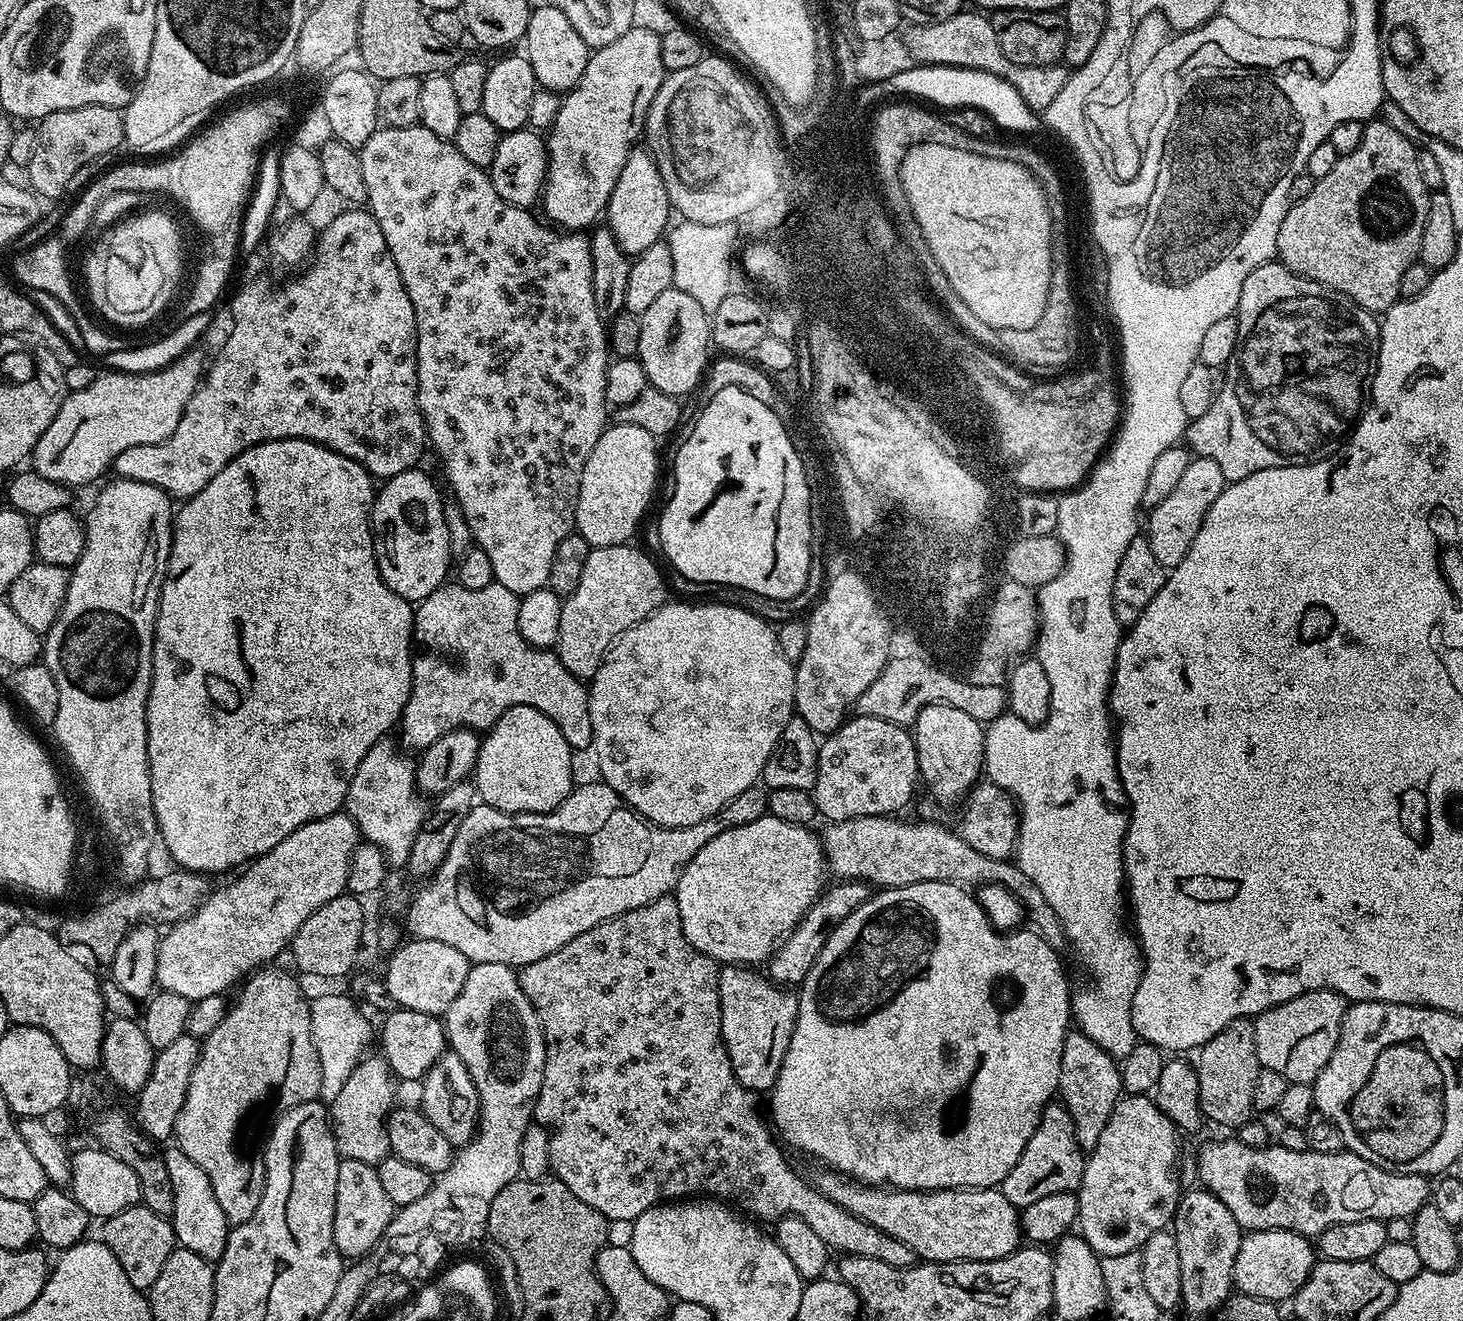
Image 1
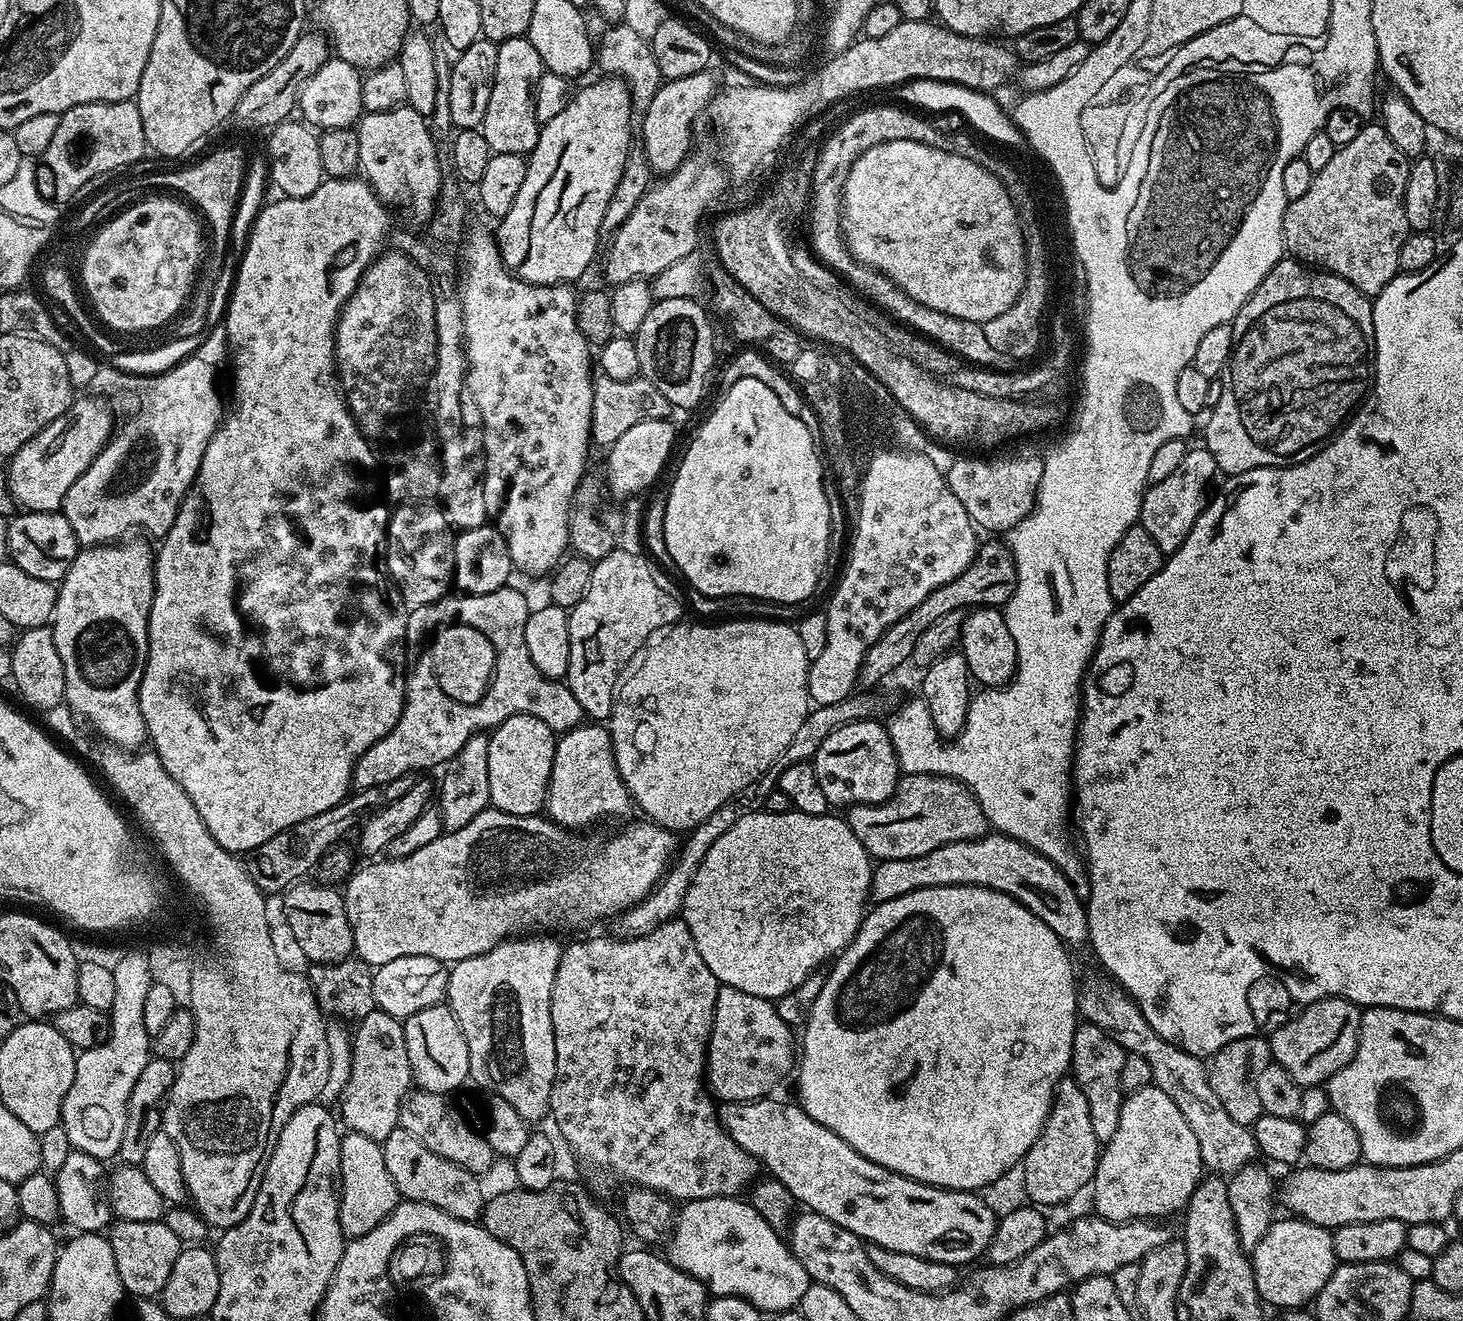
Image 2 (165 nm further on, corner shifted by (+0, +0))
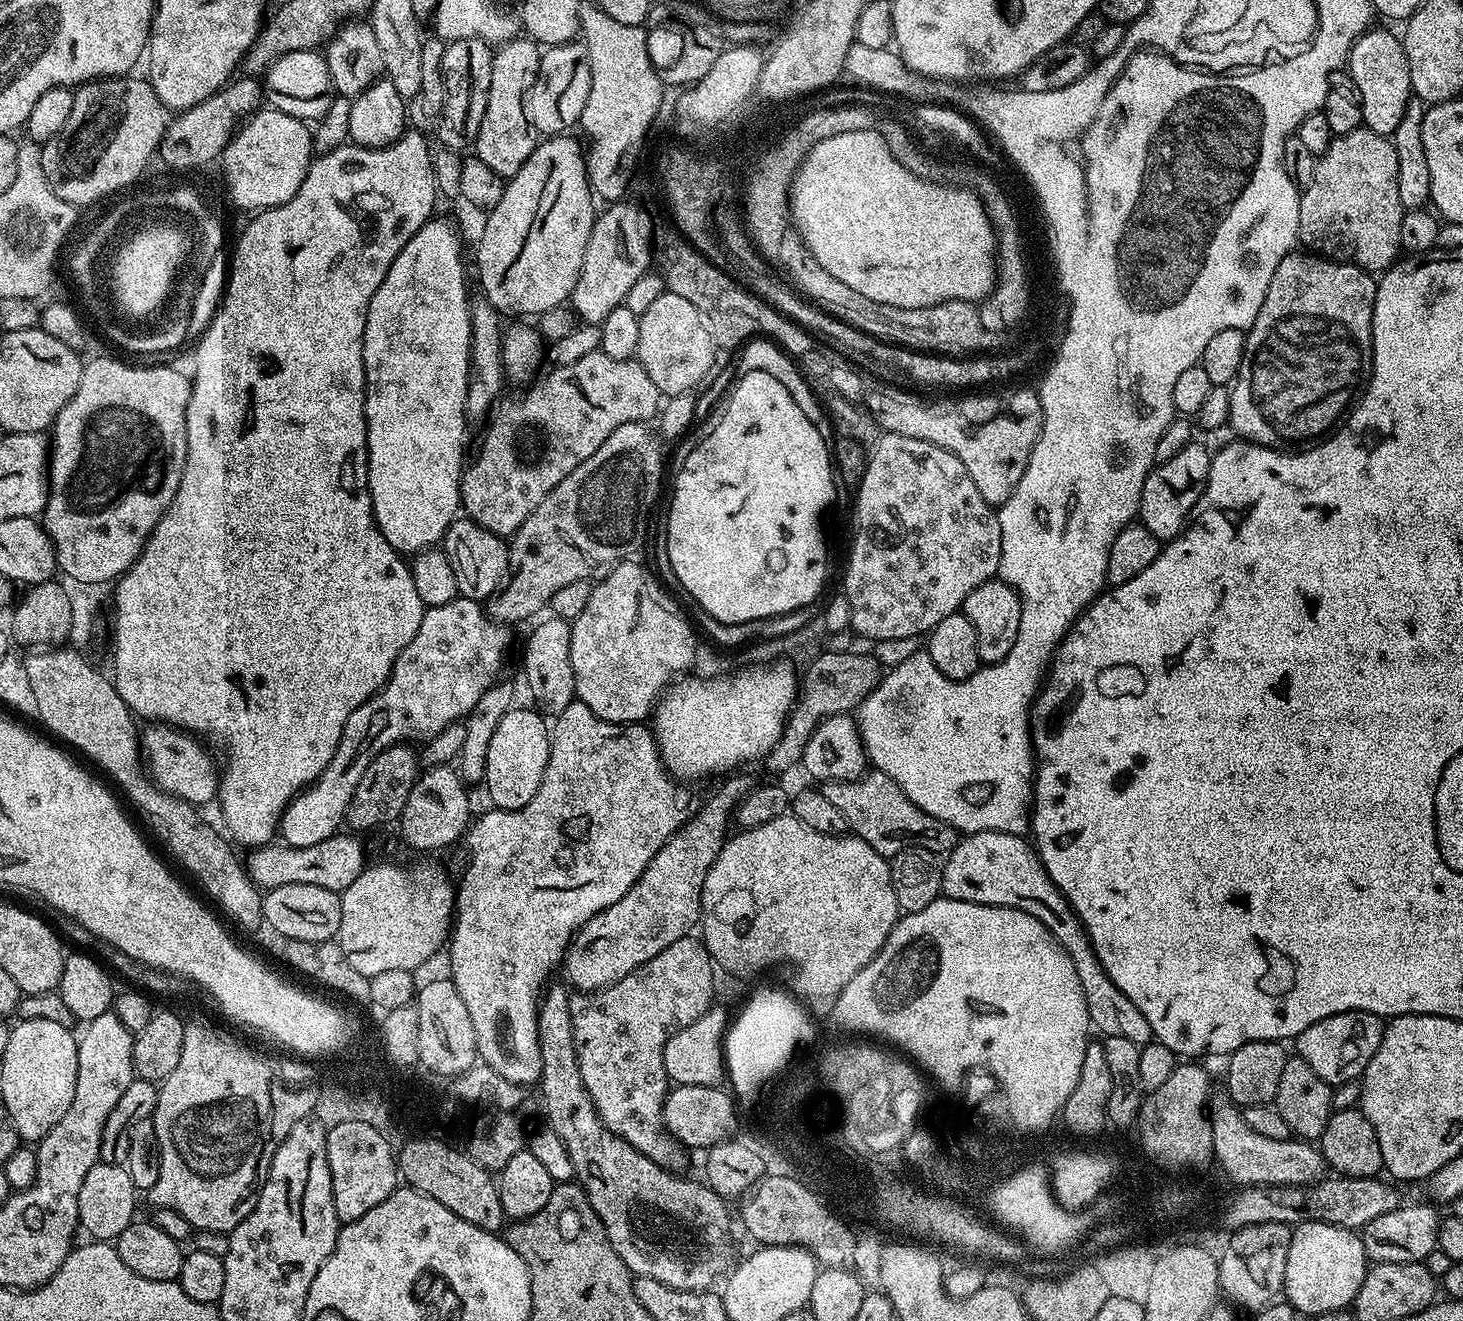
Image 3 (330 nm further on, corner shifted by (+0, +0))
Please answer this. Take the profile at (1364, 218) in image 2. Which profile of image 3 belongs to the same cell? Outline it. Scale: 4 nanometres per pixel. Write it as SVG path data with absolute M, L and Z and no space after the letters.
M1361 126L1350 134L1335 137L1317 159L1314 174L1300 194L1298 240L1309 253L1326 260L1339 260L1341 264L1353 264L1366 272L1383 274L1401 255L1400 235L1405 211L1402 202L1398 202L1398 154L1391 139Z

